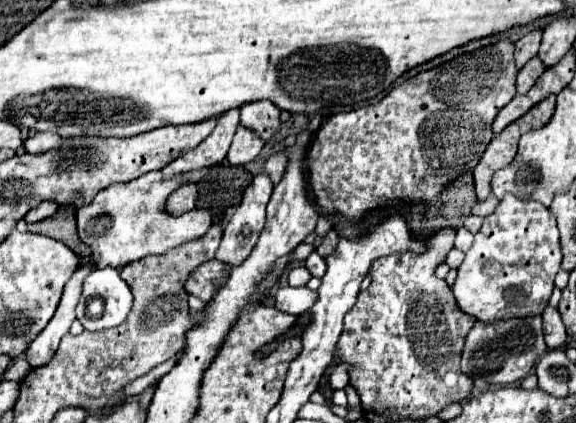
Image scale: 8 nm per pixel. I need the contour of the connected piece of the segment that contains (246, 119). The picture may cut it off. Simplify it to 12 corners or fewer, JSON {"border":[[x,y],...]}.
{"border":[[270,100],[244,104],[240,124],[262,140],[280,130],[280,110]]}

